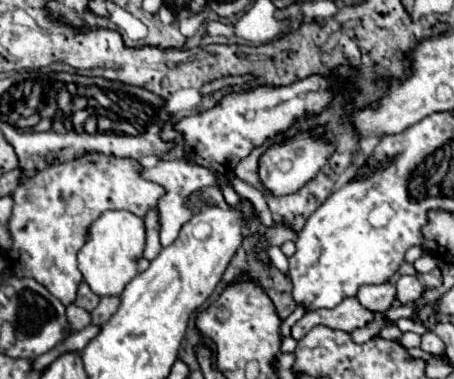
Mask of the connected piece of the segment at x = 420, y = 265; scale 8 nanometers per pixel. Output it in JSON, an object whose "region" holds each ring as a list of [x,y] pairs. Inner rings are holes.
{"region":[[[422,256],[422,258],[418,258],[418,260],[414,262],[414,268],[416,268],[418,276],[422,278],[422,274],[428,274],[430,270],[436,268],[436,262],[434,262],[434,258],[430,258],[430,256]]]}

